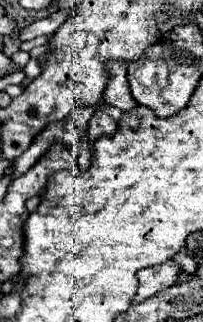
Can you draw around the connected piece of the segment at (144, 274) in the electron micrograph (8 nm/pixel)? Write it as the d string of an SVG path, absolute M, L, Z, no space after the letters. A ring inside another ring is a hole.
M167 260L159 266L139 270L137 272L139 290L133 298L133 304L139 304L141 300L147 300L149 296L155 296L159 290L165 290L165 288L173 286L179 272L183 272L183 268L175 260Z

